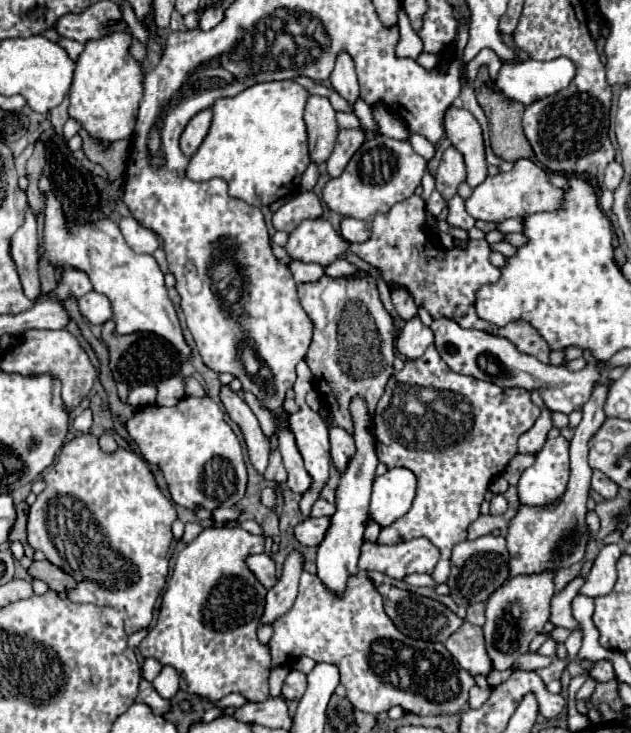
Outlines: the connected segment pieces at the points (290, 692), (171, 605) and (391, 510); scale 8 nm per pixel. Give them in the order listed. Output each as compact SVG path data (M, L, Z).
M292 670L288 674L288 678L284 680L284 688L282 688L282 698L286 700L300 700L302 694L306 692L308 682L306 682L306 674Z
M206 528L176 556L156 626L146 634L138 650L144 658L156 658L160 664L176 668L184 692L196 694L208 702L218 702L232 692L242 694L248 702L264 702L268 698L270 646L260 644L256 636L264 612L266 588L244 564L246 556L260 552L264 552L262 536L254 536L242 528Z
M392 468L384 476L374 480L370 500L370 520L380 528L390 526L394 520L404 516L416 494L416 476L406 468Z

